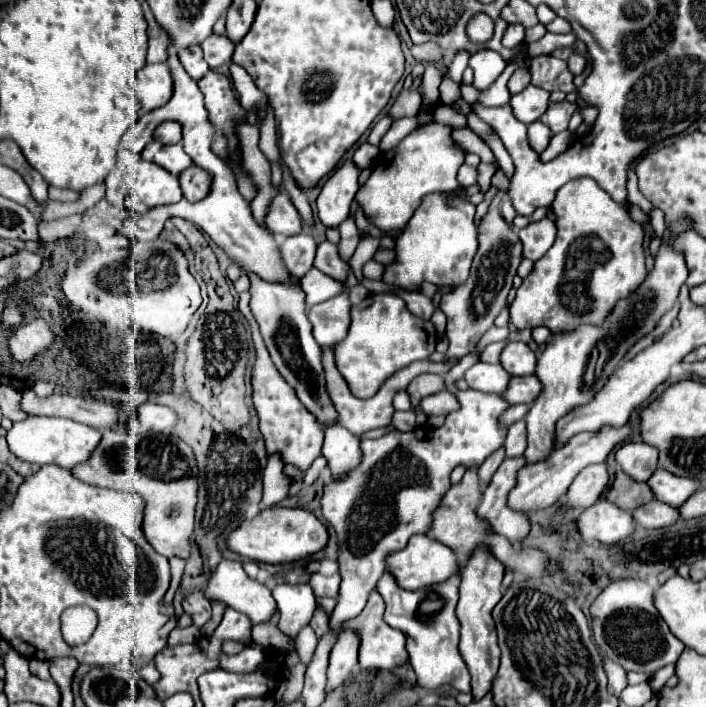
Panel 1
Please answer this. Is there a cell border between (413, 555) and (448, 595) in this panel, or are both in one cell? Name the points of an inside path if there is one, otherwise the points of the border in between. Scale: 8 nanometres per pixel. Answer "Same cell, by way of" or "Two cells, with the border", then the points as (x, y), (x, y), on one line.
Two cells, with the border (386, 570), (393, 574), (393, 579), (395, 579), (399, 587), (411, 591), (438, 585), (449, 581), (451, 577), (460, 576)

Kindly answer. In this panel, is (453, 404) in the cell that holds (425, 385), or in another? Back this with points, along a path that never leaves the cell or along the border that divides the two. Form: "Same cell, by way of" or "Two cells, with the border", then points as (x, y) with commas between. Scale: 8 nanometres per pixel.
Two cells, with the border (420, 410), (421, 403), (424, 398), (430, 397), (432, 394), (437, 394), (438, 392), (441, 392), (442, 390), (446, 389)

